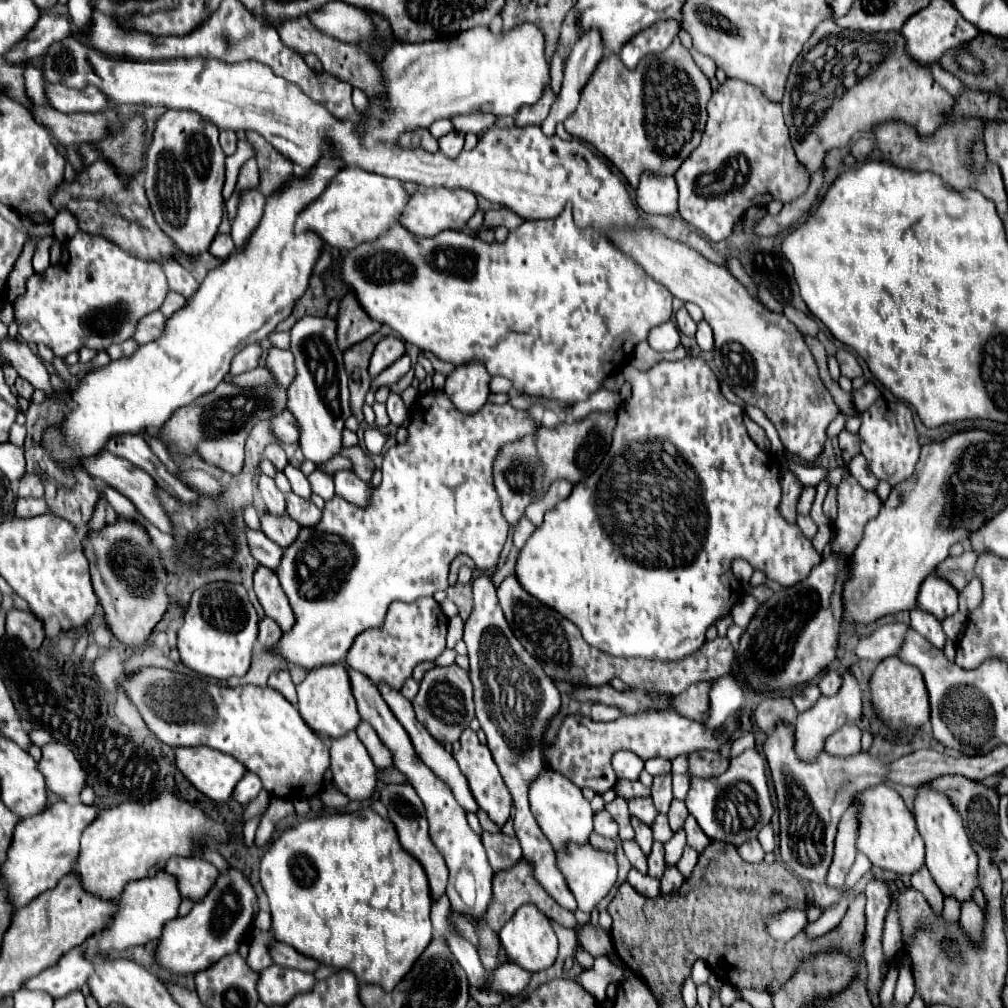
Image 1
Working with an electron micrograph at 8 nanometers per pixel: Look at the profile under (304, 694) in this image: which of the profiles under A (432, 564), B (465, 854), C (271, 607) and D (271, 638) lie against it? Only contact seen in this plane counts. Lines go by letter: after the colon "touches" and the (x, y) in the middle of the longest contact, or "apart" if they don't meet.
A: touches (324, 665)
B: touches (352, 693)
C: apart
D: apart

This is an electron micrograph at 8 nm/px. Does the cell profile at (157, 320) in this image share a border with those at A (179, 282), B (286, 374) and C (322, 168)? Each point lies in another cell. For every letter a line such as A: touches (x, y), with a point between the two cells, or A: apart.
A: apart
B: apart
C: touches (159, 336)

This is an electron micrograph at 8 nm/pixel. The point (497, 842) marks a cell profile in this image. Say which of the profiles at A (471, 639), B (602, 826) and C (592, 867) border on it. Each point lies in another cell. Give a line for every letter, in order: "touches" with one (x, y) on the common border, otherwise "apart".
A: touches (519, 845)
B: apart
C: apart

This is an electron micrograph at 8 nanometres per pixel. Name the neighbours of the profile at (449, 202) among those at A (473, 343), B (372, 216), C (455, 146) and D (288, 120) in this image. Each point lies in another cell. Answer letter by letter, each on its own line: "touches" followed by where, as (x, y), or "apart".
A: touches (425, 236)
B: touches (402, 209)
C: apart
D: touches (449, 188)

